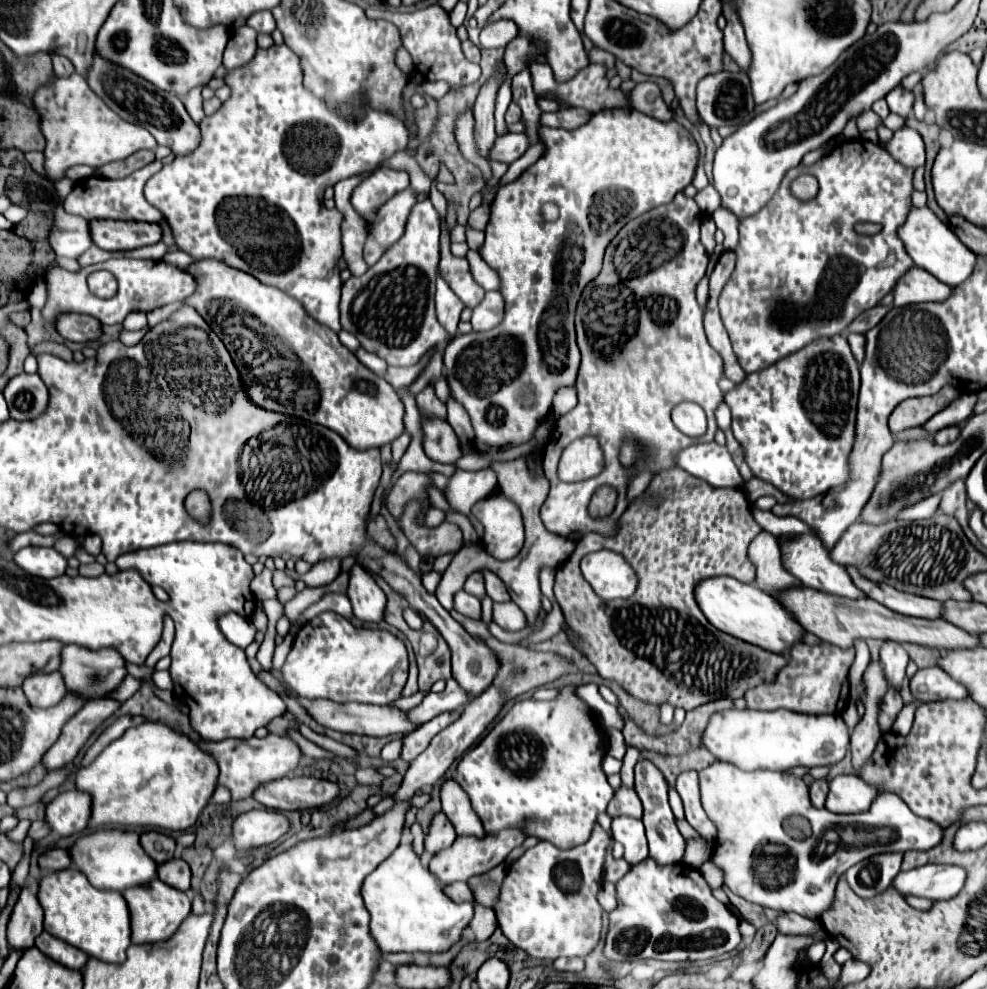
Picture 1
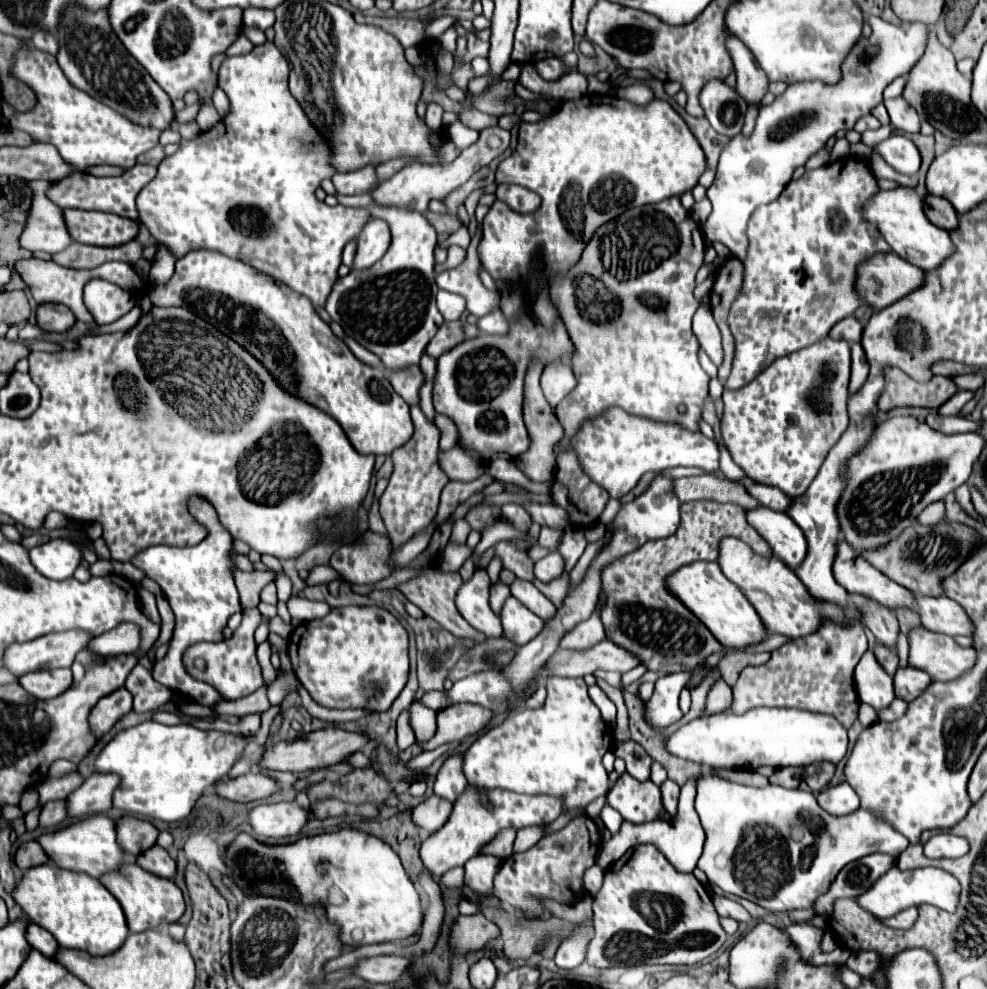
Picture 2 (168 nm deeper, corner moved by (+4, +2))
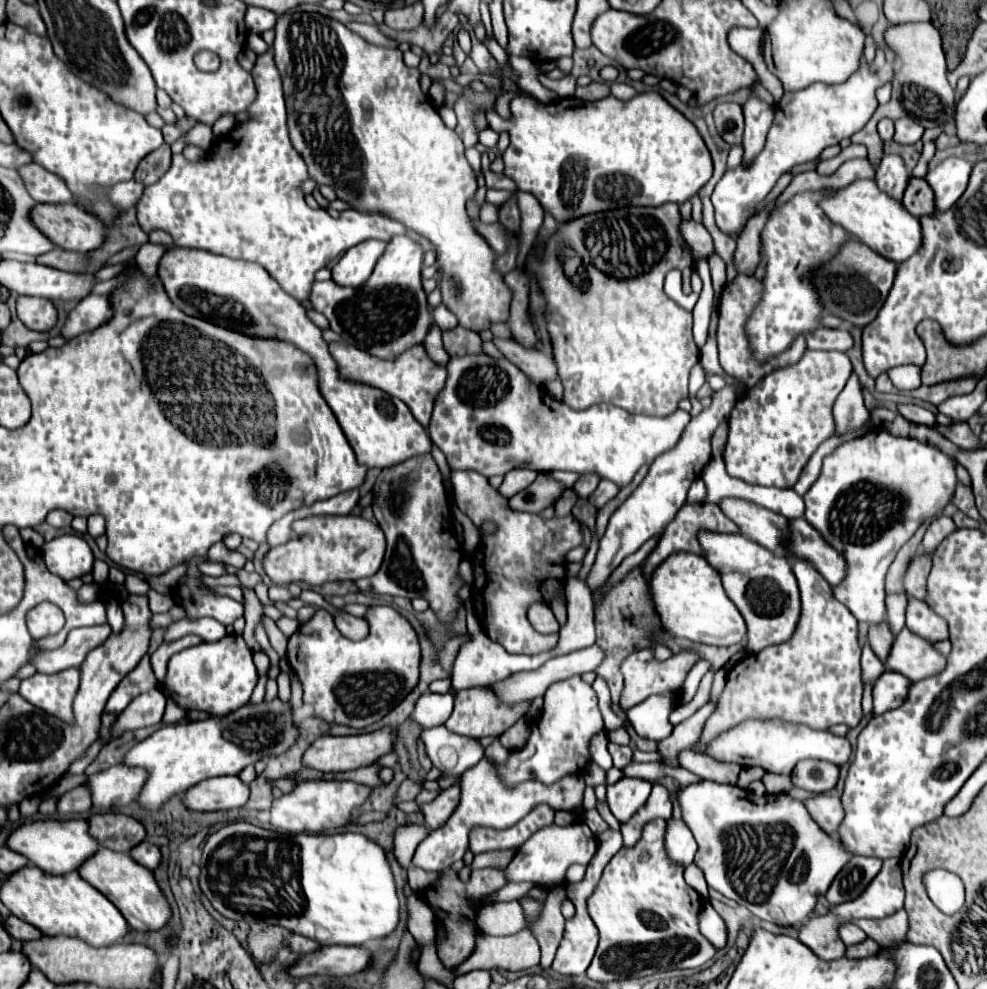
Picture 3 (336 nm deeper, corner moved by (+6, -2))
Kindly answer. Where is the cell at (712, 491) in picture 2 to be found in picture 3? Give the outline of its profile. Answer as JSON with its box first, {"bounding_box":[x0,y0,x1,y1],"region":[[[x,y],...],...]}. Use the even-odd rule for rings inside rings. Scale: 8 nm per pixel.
{"bounding_box":[689,478,705,502],"region":[[[699,478],[699,480],[695,480],[693,484],[691,484],[691,488],[689,488],[689,502],[703,502],[703,496],[705,496],[705,484],[703,484],[703,480]]]}

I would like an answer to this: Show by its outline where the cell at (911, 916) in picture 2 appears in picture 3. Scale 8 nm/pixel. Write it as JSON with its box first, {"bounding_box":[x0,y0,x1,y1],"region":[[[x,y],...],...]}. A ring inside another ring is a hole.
{"bounding_box":[853,910,909,948],"region":[[[899,910],[887,918],[881,918],[881,920],[853,920],[853,924],[863,928],[863,932],[869,938],[873,938],[875,942],[881,944],[881,948],[901,944],[907,938],[907,930],[909,930],[905,910]]]}

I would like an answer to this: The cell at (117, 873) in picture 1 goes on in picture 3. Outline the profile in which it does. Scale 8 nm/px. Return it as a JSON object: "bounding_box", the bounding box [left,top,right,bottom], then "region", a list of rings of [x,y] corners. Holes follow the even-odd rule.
{"bounding_box":[5,820,99,874],"region":[[[35,820],[27,822],[19,828],[15,828],[9,838],[5,840],[5,846],[21,856],[25,856],[33,866],[41,868],[47,874],[65,874],[73,872],[87,860],[89,856],[95,854],[99,844],[95,838],[89,836],[87,832],[87,822],[85,820]]]}

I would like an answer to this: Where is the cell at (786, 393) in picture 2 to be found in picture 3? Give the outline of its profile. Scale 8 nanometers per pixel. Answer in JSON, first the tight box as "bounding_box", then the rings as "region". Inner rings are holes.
{"bounding_box":[723,350,853,488],"region":[[[807,350],[797,364],[771,372],[755,388],[747,390],[747,396],[735,404],[729,416],[729,438],[723,452],[727,474],[747,484],[793,488],[803,466],[817,450],[817,446],[835,434],[833,404],[839,392],[845,388],[851,372],[853,368],[847,354]]]}

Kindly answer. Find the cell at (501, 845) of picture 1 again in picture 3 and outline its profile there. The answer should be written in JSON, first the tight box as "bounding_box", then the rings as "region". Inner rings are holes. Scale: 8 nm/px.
{"bounding_box":[413,758,583,872],"region":[[[485,758],[469,768],[461,778],[461,802],[453,816],[447,820],[445,826],[433,830],[415,850],[413,866],[423,868],[425,872],[439,872],[449,868],[453,862],[461,860],[465,850],[469,848],[469,830],[471,826],[489,826],[495,830],[503,830],[513,826],[517,820],[527,816],[527,812],[535,804],[551,804],[555,810],[573,810],[583,802],[583,776],[581,774],[569,774],[557,780],[555,784],[541,784],[539,780],[527,780],[515,788],[509,788],[501,782],[495,766],[491,766]]]}

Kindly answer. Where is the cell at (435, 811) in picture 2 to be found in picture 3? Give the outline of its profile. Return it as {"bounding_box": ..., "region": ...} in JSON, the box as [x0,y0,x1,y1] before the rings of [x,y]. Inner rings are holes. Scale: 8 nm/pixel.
{"bounding_box":[421,786,461,830],"region":[[[451,786],[447,790],[441,790],[435,800],[431,800],[429,804],[425,804],[421,808],[421,812],[425,816],[425,824],[431,830],[441,828],[445,824],[445,820],[455,812],[455,808],[459,804],[459,796],[461,796],[461,786]]]}

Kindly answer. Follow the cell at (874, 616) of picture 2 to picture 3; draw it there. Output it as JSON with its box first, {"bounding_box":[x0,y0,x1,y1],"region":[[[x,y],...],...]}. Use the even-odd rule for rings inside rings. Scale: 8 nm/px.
{"bounding_box":[803,428,955,624],"region":[[[873,428],[865,436],[847,440],[823,458],[819,478],[803,496],[805,518],[829,546],[843,554],[847,562],[847,574],[837,586],[833,586],[833,594],[851,610],[857,620],[879,624],[885,618],[887,610],[883,580],[887,568],[891,566],[897,550],[915,534],[915,530],[929,520],[929,516],[943,512],[943,508],[951,502],[955,486],[955,462],[947,454],[913,438],[891,436],[883,428]]]}

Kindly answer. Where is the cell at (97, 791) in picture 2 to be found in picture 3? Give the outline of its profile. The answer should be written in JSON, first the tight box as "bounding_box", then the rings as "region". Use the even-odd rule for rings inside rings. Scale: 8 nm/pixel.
{"bounding_box":[87,764,147,808],"region":[[[121,764],[89,776],[87,786],[91,788],[95,806],[111,808],[135,802],[143,788],[143,782],[147,782],[145,768]]]}

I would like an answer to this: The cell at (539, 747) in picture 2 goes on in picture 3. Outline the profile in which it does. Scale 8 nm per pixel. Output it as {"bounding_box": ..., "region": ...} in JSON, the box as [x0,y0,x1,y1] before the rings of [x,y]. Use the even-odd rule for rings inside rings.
{"bounding_box":[497,676,603,786],"region":[[[573,676],[551,684],[543,698],[543,714],[537,718],[537,722],[533,722],[527,744],[521,750],[513,750],[505,766],[497,766],[499,776],[507,786],[519,784],[523,780],[541,780],[543,784],[553,784],[567,774],[583,772],[591,762],[589,742],[599,730],[603,730],[597,694],[591,684],[583,682],[581,676]]]}

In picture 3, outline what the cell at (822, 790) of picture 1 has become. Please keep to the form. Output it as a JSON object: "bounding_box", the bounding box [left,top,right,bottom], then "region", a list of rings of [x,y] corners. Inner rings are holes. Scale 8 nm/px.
{"bounding_box":[791,760,839,794],"region":[[[799,760],[791,772],[791,782],[797,788],[809,790],[813,794],[829,792],[839,780],[839,766],[827,760]]]}

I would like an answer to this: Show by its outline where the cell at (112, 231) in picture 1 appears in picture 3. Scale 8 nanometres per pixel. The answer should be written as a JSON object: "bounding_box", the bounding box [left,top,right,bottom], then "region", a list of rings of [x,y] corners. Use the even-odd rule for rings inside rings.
{"bounding_box":[29,204,105,252],"region":[[[35,204],[29,212],[31,222],[39,232],[43,232],[57,248],[71,250],[71,252],[89,252],[103,244],[105,226],[87,210],[77,204]]]}

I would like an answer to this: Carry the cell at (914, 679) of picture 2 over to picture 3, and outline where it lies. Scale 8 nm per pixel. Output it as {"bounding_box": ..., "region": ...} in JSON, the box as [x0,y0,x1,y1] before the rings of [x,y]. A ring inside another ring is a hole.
{"bounding_box":[873,670,909,716],"region":[[[885,670],[873,684],[873,716],[899,708],[907,696],[909,684],[905,676]]]}

